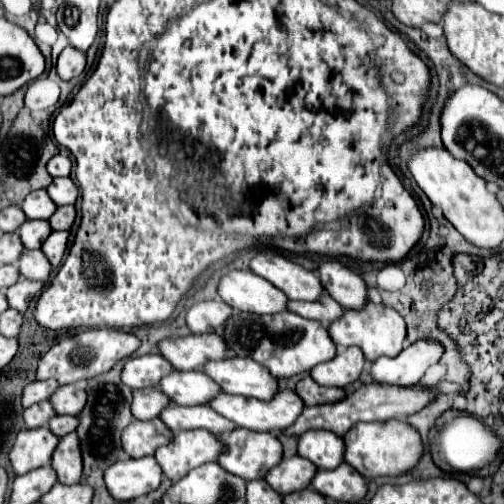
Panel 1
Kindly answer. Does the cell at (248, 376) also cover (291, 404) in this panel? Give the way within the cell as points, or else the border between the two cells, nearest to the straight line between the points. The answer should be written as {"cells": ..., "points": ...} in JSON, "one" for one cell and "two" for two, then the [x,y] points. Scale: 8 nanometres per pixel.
{"cells":"two","points":[[222,392],[268,401],[279,390]]}

